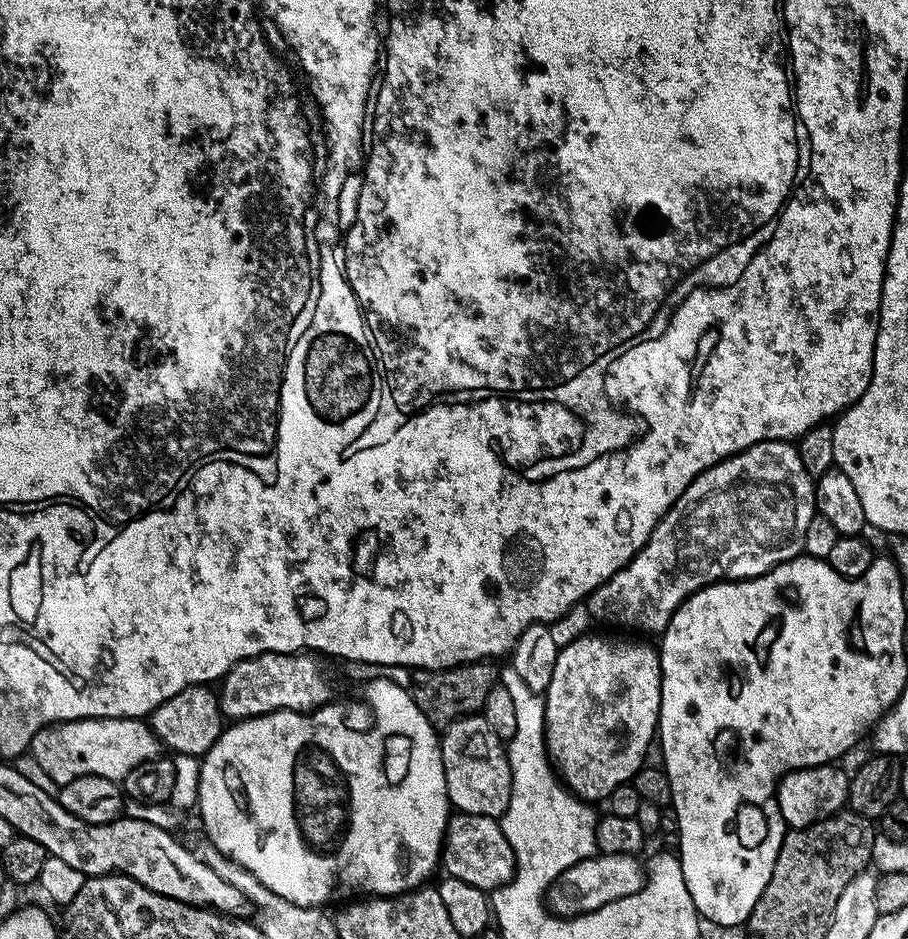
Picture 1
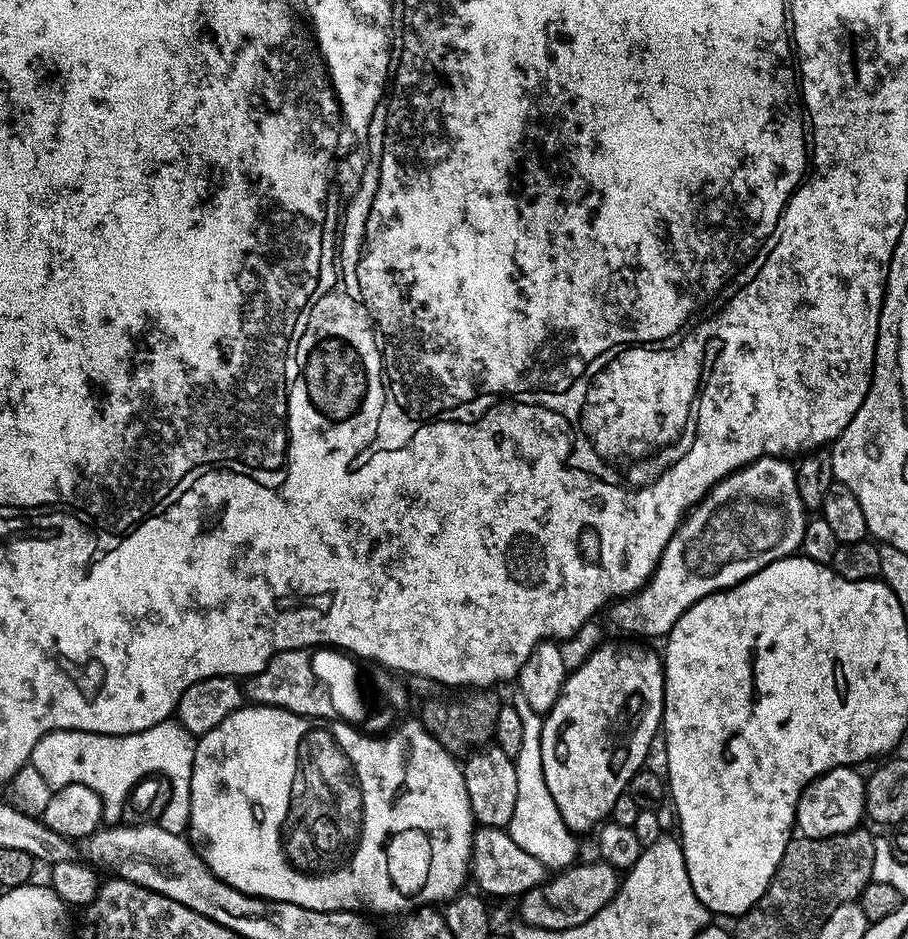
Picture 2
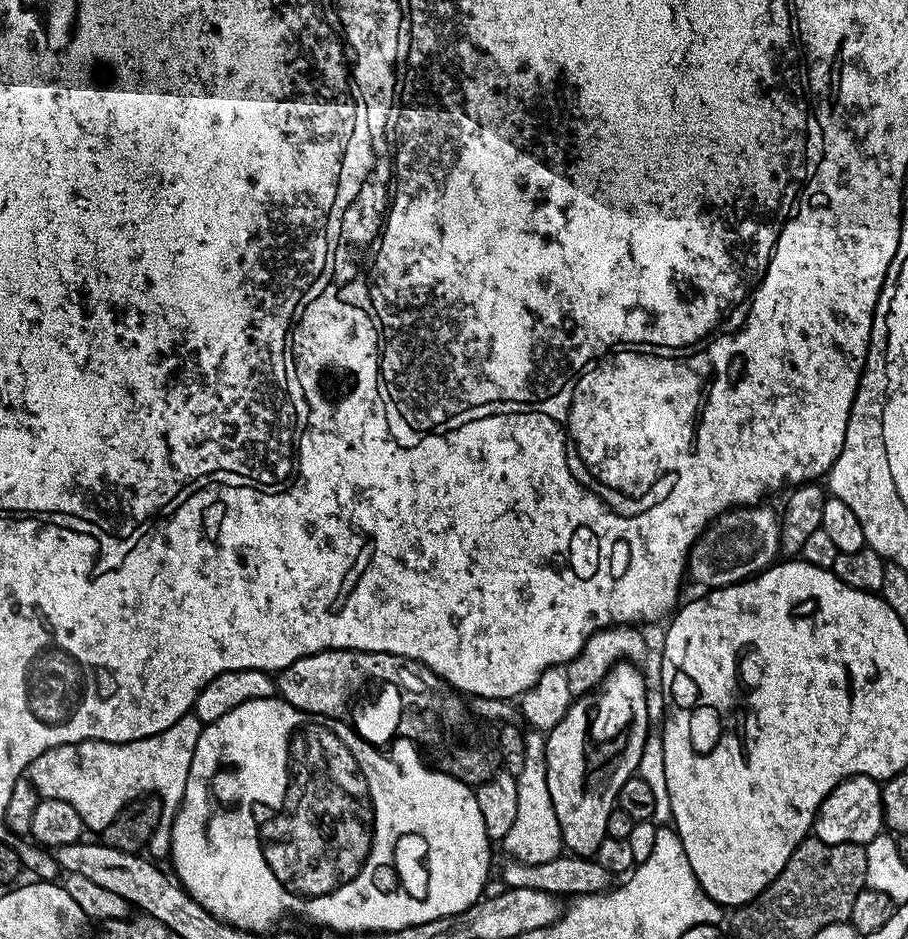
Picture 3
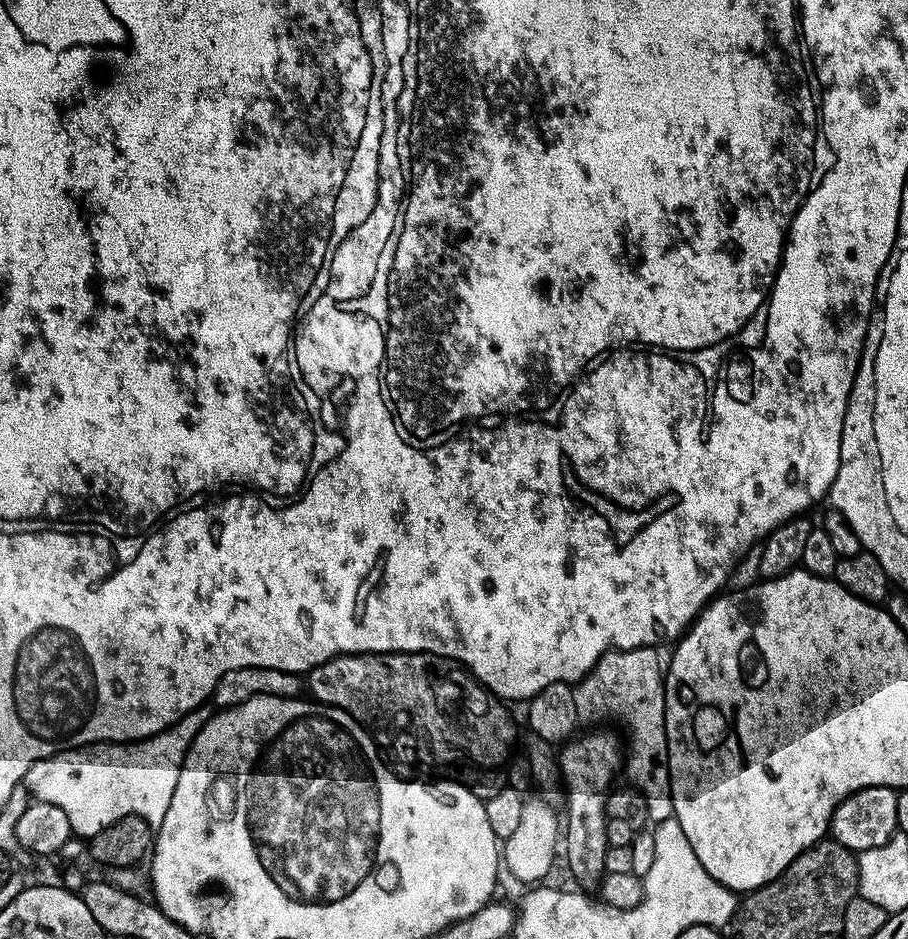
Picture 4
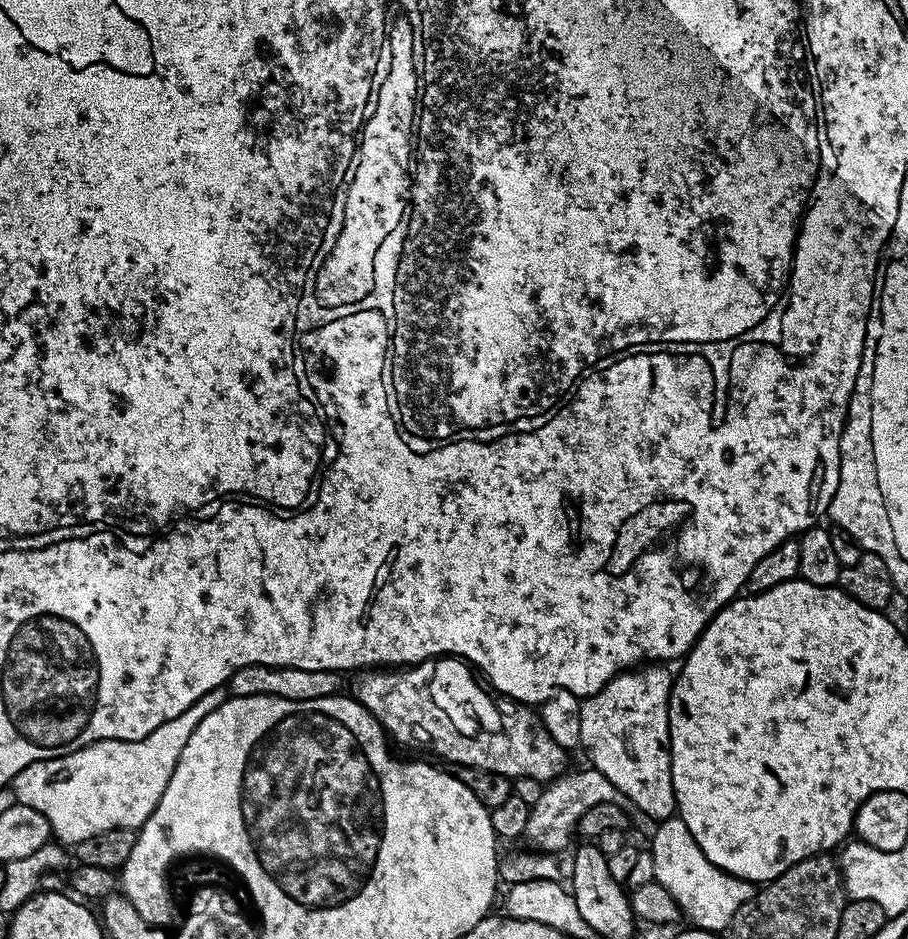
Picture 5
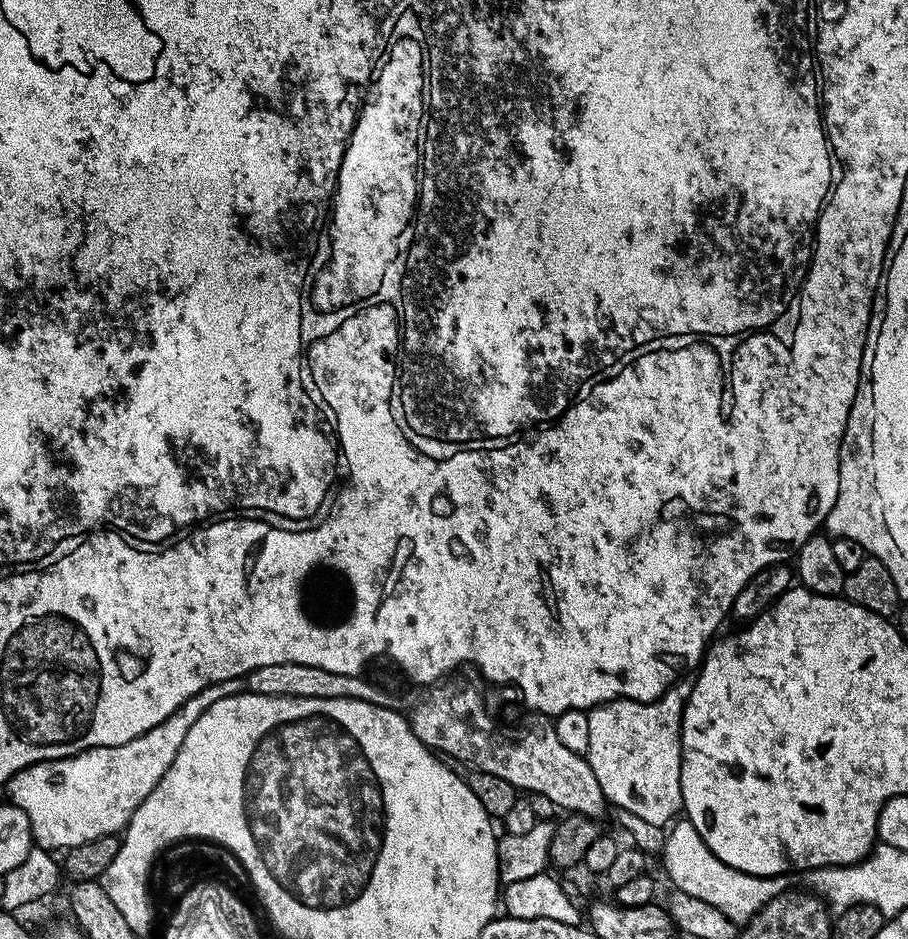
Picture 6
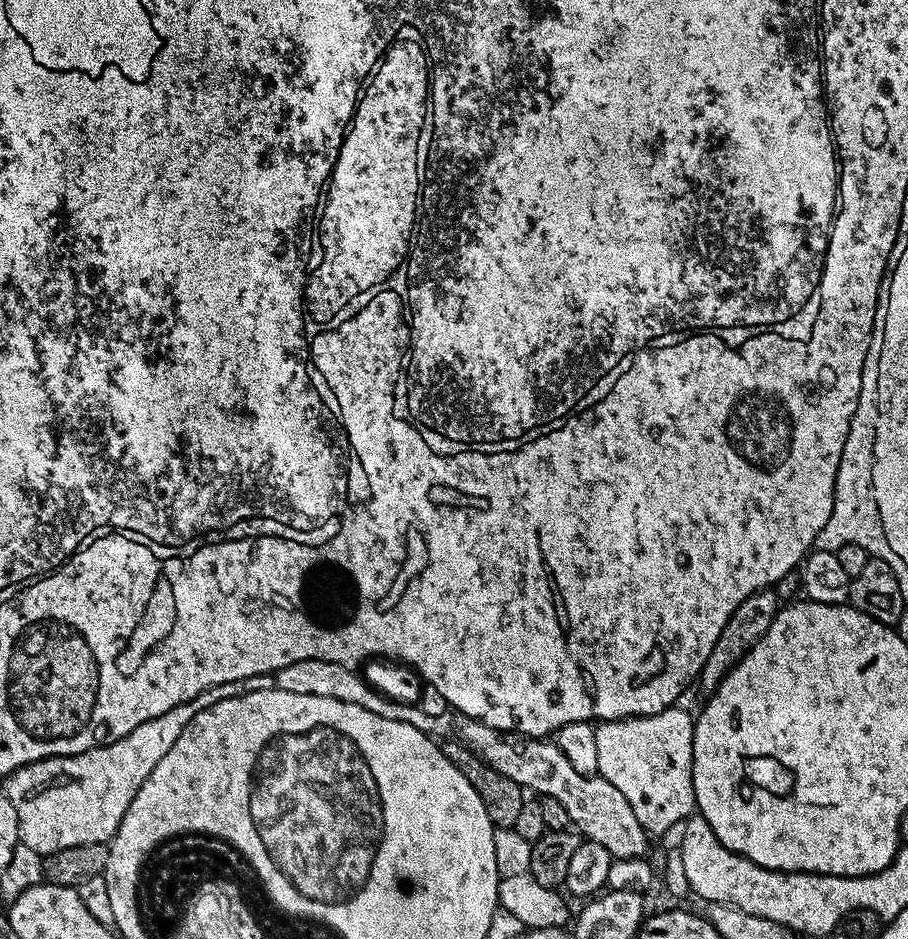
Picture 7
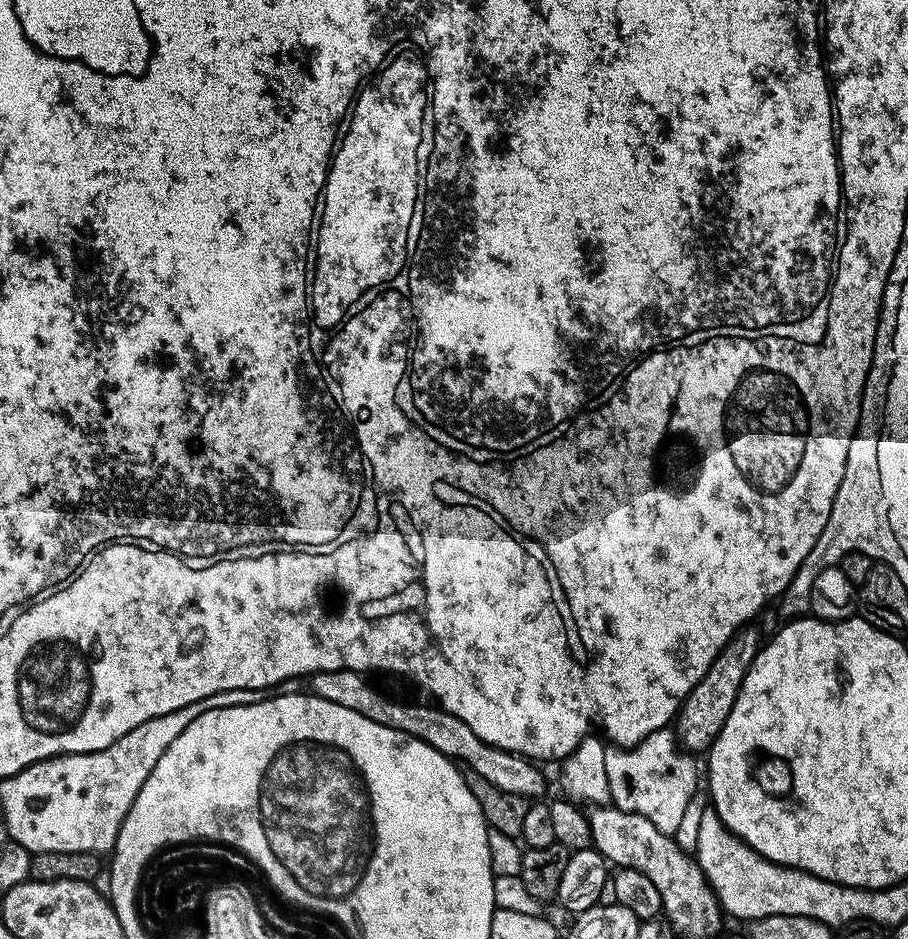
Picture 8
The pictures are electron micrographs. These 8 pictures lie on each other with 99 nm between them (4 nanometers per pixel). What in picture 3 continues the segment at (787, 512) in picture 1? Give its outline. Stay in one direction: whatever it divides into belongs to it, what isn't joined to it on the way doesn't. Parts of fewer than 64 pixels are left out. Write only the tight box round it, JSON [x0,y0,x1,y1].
[687,502,780,589]

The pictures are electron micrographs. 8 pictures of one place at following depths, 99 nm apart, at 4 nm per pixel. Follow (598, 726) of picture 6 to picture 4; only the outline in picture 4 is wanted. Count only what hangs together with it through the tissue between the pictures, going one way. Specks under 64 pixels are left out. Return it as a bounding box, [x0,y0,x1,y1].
[573,648,672,823]

